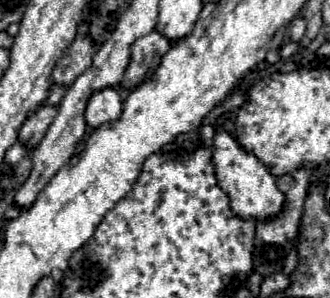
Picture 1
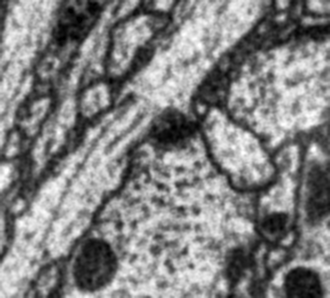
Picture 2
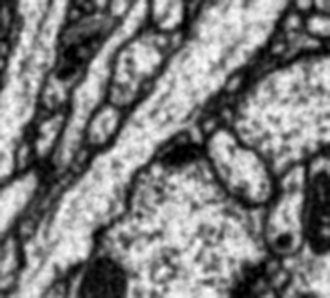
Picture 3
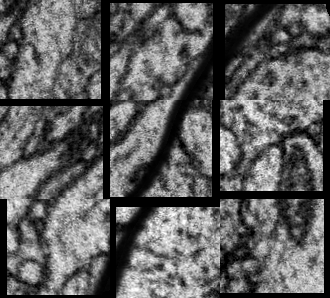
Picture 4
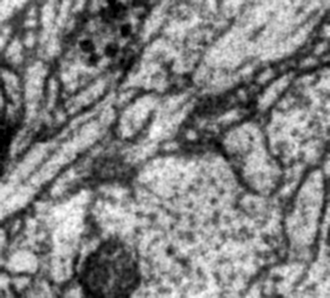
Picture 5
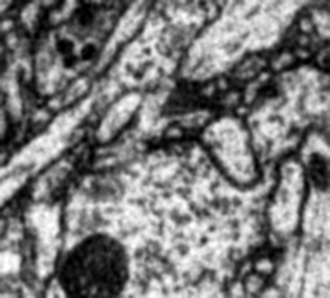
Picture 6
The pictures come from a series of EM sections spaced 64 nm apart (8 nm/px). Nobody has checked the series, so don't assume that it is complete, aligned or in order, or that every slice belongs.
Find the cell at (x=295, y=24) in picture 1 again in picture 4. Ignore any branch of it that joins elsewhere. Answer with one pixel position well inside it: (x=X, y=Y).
(x=292, y=14)

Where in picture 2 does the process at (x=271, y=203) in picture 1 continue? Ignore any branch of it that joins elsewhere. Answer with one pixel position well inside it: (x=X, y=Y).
(x=237, y=152)

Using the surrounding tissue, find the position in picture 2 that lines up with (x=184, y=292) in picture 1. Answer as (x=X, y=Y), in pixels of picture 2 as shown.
(x=191, y=273)

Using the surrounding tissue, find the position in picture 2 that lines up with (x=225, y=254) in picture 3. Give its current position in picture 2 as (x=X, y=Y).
(x=217, y=231)

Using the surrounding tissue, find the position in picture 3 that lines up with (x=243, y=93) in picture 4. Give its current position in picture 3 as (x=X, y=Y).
(x=251, y=103)

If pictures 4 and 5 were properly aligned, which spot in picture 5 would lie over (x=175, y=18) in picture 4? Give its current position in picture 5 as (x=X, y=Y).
(x=187, y=7)

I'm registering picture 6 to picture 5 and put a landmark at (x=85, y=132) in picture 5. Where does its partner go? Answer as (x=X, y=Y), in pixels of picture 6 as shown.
(x=65, y=132)

